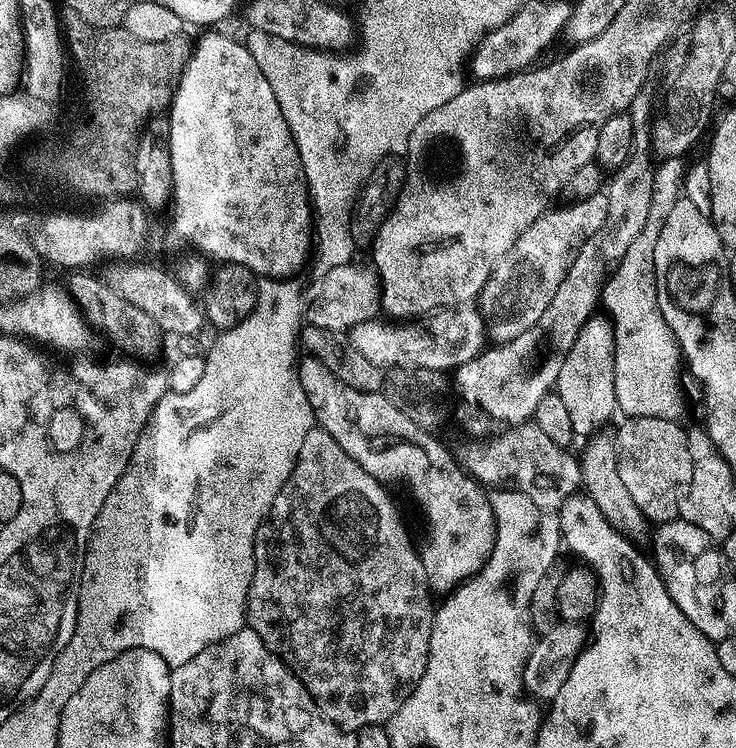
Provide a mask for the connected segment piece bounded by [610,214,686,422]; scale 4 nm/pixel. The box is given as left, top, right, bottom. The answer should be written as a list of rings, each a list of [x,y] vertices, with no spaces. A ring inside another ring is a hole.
[[[653,214],[646,218],[642,230],[634,242],[630,242],[630,250],[621,258],[614,269],[616,285],[612,292],[616,301],[612,304],[611,319],[614,321],[614,335],[616,338],[616,402],[619,411],[626,412],[630,418],[655,418],[665,422],[671,421],[671,416],[680,416],[686,409],[686,402],[677,395],[674,386],[676,354],[672,341],[669,340],[665,327],[668,323],[662,318],[660,307],[656,301],[656,271],[654,270],[654,246],[662,239],[662,220]]]

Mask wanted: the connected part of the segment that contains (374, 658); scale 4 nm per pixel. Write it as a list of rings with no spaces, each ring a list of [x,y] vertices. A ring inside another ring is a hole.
[[[312,426],[312,429],[307,432],[308,429],[301,435],[300,447],[296,450],[292,471],[289,472],[288,479],[280,485],[280,492],[272,502],[270,524],[272,520],[272,528],[276,531],[276,545],[273,546],[268,561],[261,568],[259,565],[253,571],[252,582],[246,589],[246,624],[251,631],[258,634],[260,641],[271,650],[273,656],[278,657],[285,668],[300,681],[301,688],[315,701],[323,715],[339,728],[359,730],[371,724],[384,724],[391,720],[393,714],[404,705],[412,689],[424,676],[428,665],[434,608],[433,605],[428,605],[427,598],[420,593],[421,581],[414,567],[418,560],[417,553],[413,549],[412,552],[408,549],[408,540],[404,537],[400,516],[396,513],[391,498],[384,493],[387,491],[380,481],[366,474],[366,470],[362,470],[362,466],[358,466],[358,462],[354,462],[354,458],[350,458],[346,450],[338,446],[338,442],[334,442],[334,438],[330,438],[327,430]]]

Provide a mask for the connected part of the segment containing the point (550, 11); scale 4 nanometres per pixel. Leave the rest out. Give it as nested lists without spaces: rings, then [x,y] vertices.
[[[552,4],[545,12],[540,12],[537,16],[531,16],[523,10],[517,11],[508,23],[501,28],[496,28],[493,32],[487,32],[481,36],[480,43],[476,45],[471,57],[470,68],[476,75],[477,81],[499,80],[505,76],[511,76],[517,72],[525,71],[540,54],[540,51],[551,42],[555,36],[561,35],[566,23],[566,12],[558,5]]]

